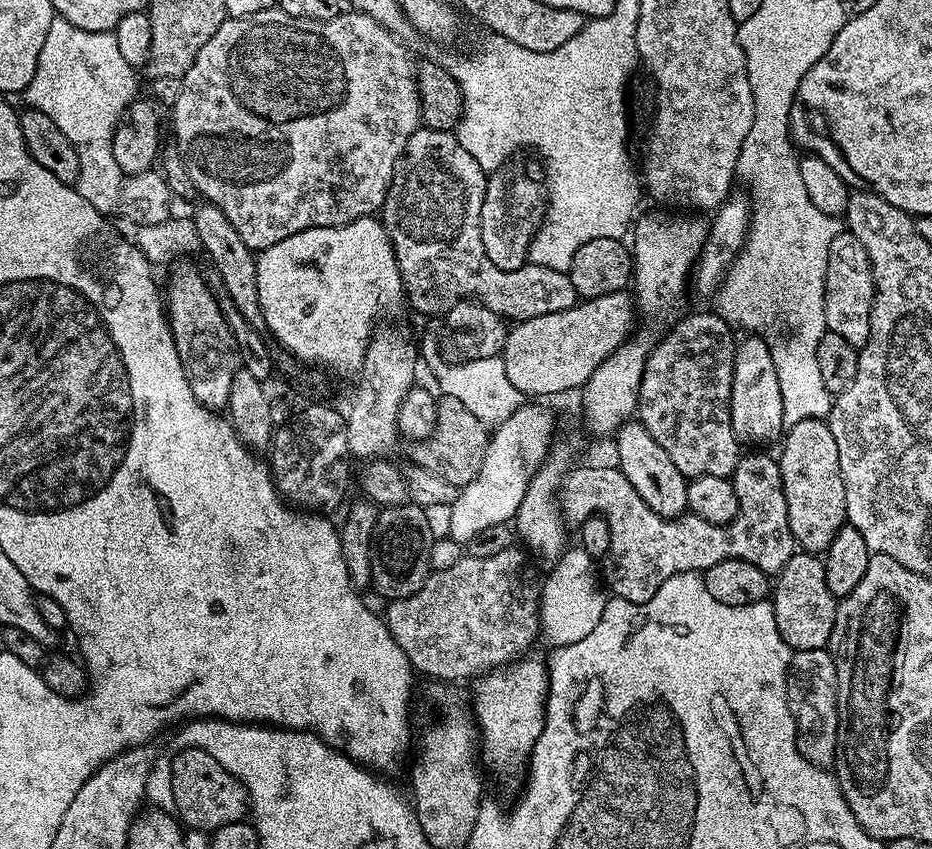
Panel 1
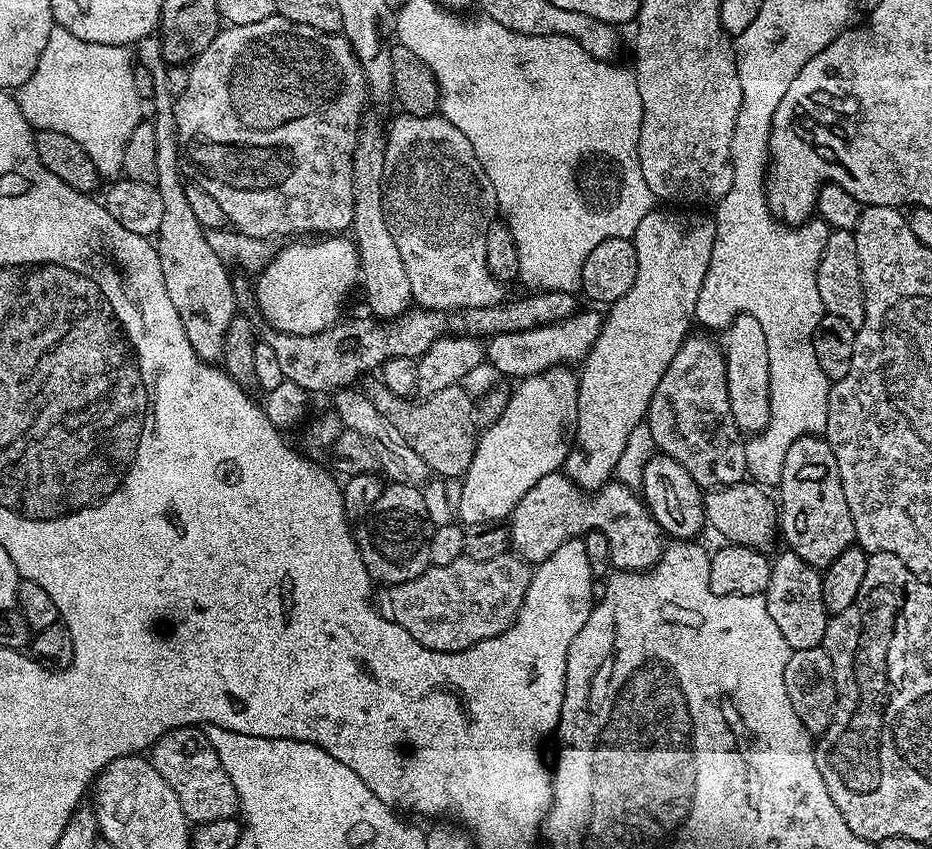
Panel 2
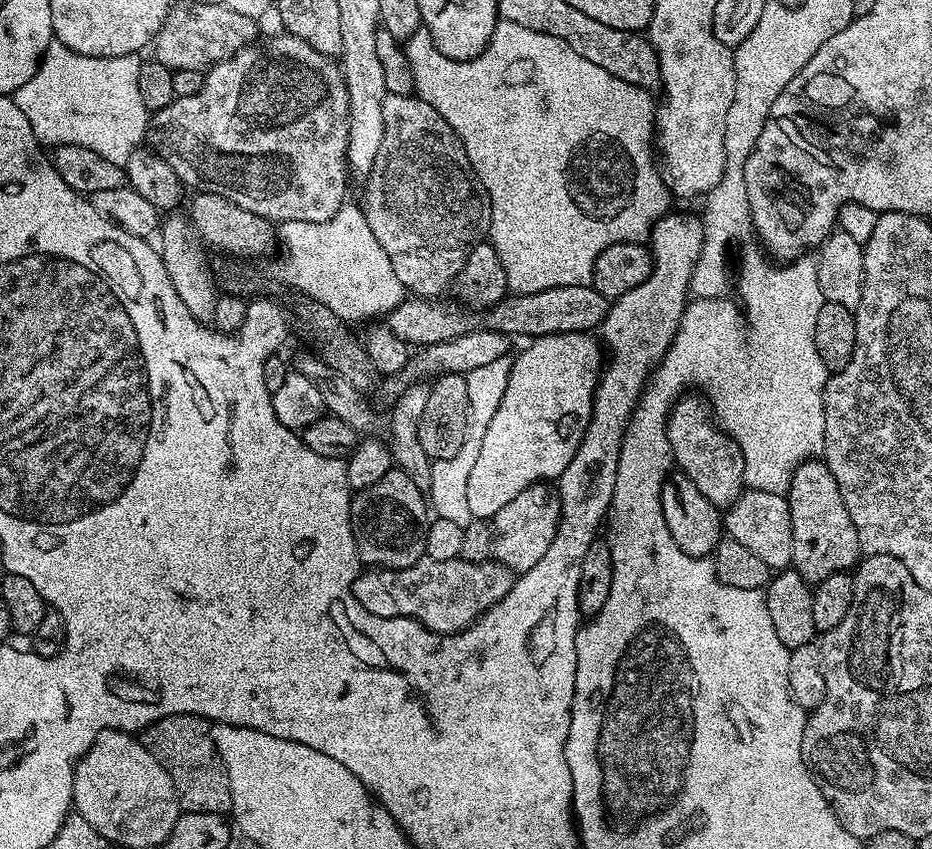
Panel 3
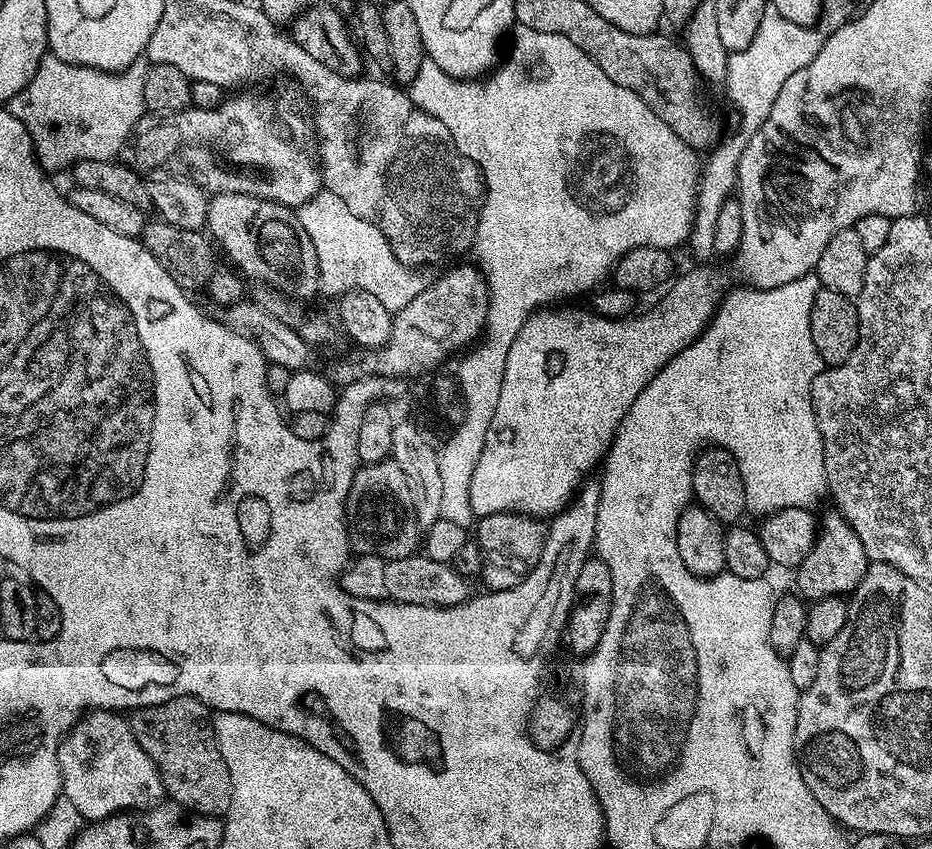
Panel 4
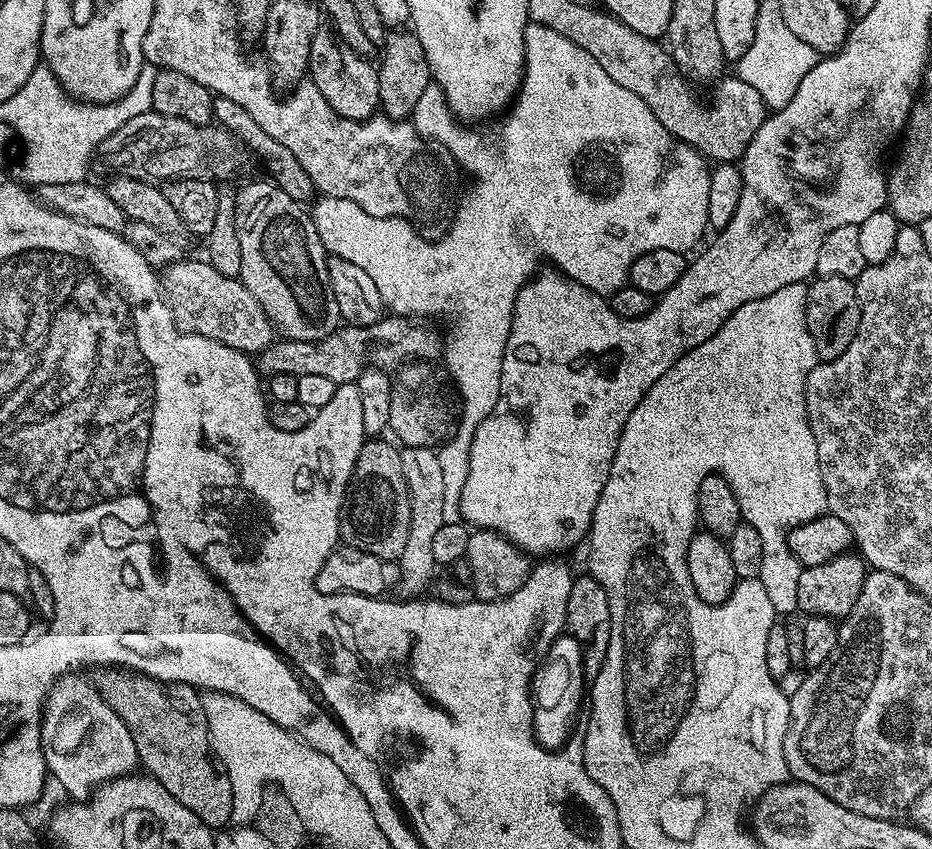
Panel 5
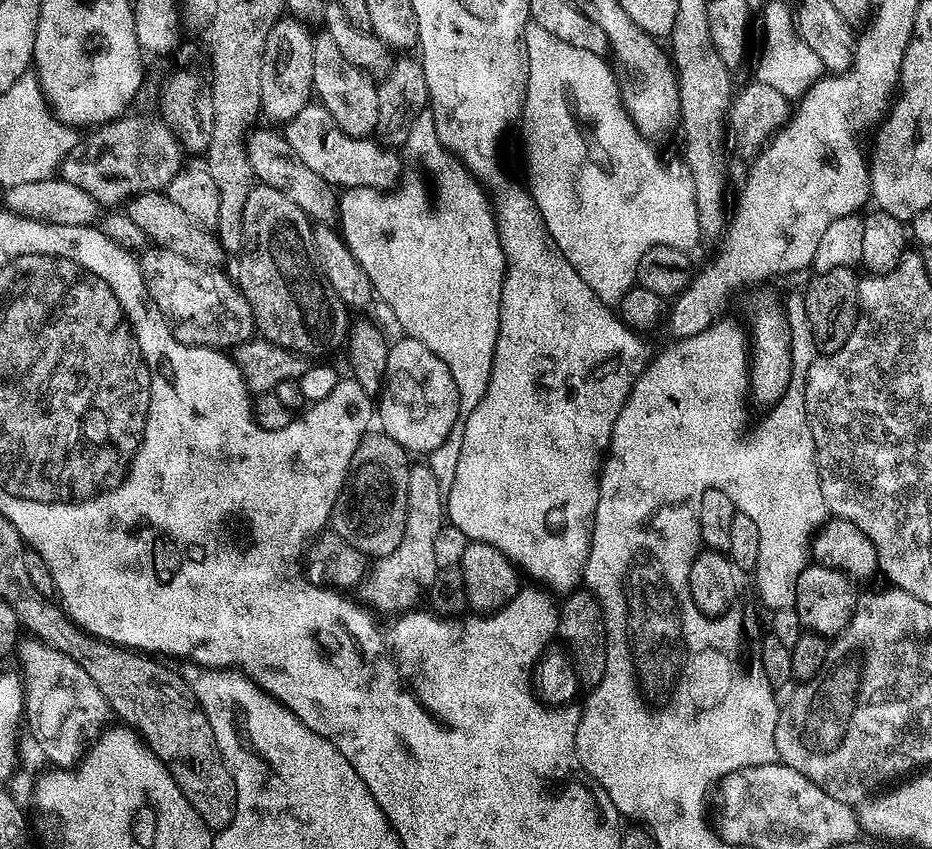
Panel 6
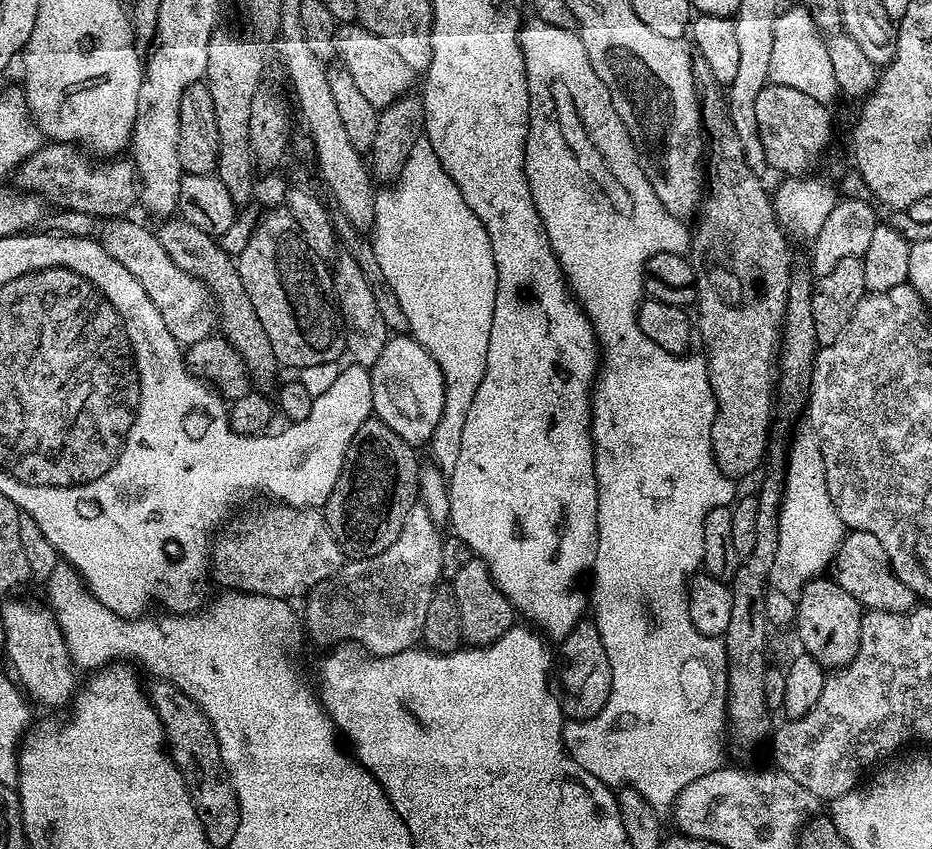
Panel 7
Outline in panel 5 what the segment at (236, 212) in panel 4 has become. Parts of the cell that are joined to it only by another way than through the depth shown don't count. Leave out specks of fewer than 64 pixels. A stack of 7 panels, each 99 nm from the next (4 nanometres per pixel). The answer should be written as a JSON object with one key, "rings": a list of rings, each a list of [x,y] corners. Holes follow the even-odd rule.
{"rings":[[[271,179],[252,180],[235,193],[236,229],[238,246],[242,246],[242,270],[239,280],[254,294],[266,318],[283,339],[314,342],[326,338],[341,327],[342,321],[338,302],[334,302],[334,290],[328,277],[329,257],[324,251],[324,243],[318,238],[309,209],[303,203],[290,197]]]}

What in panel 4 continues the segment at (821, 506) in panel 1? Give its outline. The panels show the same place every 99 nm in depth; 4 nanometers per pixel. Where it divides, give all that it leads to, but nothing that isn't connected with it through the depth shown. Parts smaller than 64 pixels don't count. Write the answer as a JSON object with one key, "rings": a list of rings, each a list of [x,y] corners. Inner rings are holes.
{"rings":[[[829,510],[824,517],[819,517],[816,541],[810,554],[806,554],[806,558],[794,569],[795,591],[808,602],[831,596],[847,597],[862,582],[869,563],[862,538],[858,538],[850,522],[840,512]]]}

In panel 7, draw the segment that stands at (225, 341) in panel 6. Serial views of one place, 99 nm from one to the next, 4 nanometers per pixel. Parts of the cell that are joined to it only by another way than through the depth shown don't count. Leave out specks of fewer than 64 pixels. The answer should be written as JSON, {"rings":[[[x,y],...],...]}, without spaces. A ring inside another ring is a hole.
{"rings":[[[108,218],[103,221],[98,239],[106,254],[110,254],[114,262],[126,266],[126,270],[138,278],[138,283],[142,290],[146,290],[150,302],[158,306],[158,314],[162,314],[166,330],[170,330],[170,334],[181,346],[201,342],[213,335],[218,328],[218,313],[208,287],[173,262],[151,227],[143,228],[128,219],[132,218]]]}

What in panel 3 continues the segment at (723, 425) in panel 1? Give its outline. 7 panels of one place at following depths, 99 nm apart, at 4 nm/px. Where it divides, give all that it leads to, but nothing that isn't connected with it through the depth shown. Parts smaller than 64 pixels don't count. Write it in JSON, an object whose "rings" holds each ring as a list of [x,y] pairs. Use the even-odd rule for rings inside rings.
{"rings":[[[700,394],[681,396],[666,421],[666,439],[670,442],[675,467],[686,478],[690,478],[690,482],[694,482],[694,486],[698,486],[706,498],[710,498],[714,507],[727,510],[734,502],[738,502],[740,495],[746,491],[742,450],[738,442],[726,435],[716,423],[712,405],[707,399]]]}

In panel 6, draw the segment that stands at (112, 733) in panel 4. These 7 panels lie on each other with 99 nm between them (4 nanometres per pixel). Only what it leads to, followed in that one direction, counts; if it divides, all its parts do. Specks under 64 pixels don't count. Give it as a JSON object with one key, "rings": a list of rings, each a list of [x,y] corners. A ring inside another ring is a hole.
{"rings":[[[21,639],[18,645],[19,656],[18,672],[24,685],[23,719],[26,726],[28,724],[27,729],[34,738],[38,738],[49,765],[75,765],[85,751],[86,741],[101,727],[99,724],[103,722],[104,715],[109,715],[110,709],[102,690],[94,686],[94,678],[86,674],[79,660],[62,654],[62,650],[45,640]]]}

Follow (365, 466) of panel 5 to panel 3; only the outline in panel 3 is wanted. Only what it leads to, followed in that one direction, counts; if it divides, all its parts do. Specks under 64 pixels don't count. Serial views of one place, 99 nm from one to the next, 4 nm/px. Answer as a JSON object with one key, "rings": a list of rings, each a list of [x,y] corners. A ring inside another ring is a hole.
{"rings":[[[399,470],[388,472],[374,486],[359,489],[350,506],[356,555],[374,568],[409,568],[425,559],[430,505],[411,476]]]}

